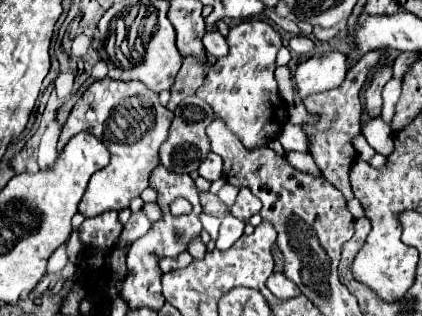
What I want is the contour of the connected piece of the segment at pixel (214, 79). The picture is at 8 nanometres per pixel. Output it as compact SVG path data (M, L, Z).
M244 20L242 24L230 28L228 36L228 56L218 58L216 64L208 70L208 76L198 88L198 96L206 100L216 116L220 116L226 128L246 146L256 148L274 140L280 134L280 108L284 106L284 124L286 124L286 104L280 98L278 84L274 78L276 54L282 48L280 34L264 20Z

